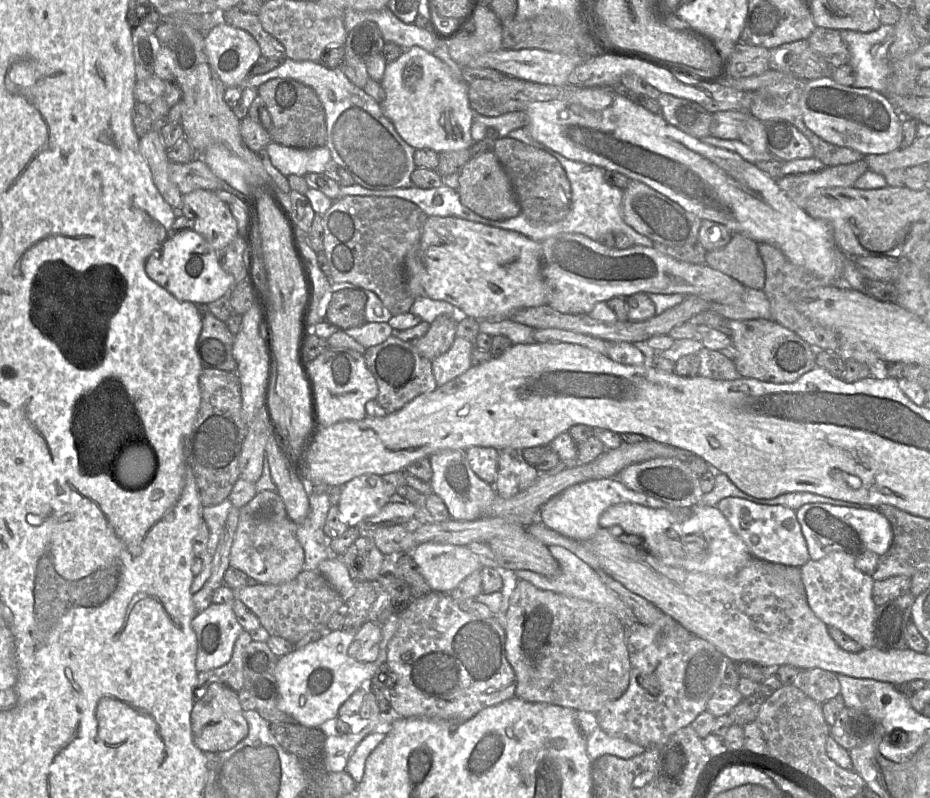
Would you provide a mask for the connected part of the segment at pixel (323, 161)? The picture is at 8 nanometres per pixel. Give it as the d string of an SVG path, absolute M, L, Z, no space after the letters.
M271 141L266 150L272 164L285 176L305 176L308 173L324 173L332 160L329 148L299 149L287 147Z

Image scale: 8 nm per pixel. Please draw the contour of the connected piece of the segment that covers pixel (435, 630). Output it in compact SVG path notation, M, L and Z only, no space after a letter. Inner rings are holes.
M431 591L414 598L399 616L398 628L387 646L386 663L394 674L392 709L401 718L436 718L463 723L481 710L515 696L516 676L505 652L505 631L496 616L482 617L459 608L450 593Z

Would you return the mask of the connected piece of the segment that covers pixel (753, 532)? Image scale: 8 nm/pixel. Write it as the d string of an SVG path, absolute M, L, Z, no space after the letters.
M739 497L723 498L716 507L745 543L753 558L790 567L802 567L810 560L807 544L793 509L783 505L758 504Z

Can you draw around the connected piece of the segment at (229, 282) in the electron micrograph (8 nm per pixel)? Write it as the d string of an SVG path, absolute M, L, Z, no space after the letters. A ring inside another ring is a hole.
M193 229L168 236L161 246L148 256L145 262L145 271L150 279L166 289L175 298L193 304L209 304L230 292L235 284L233 276L221 267L218 252Z

